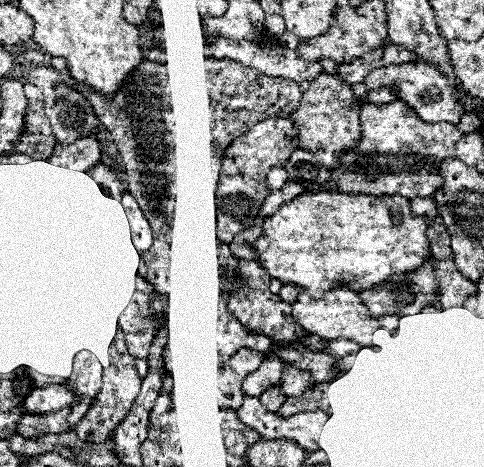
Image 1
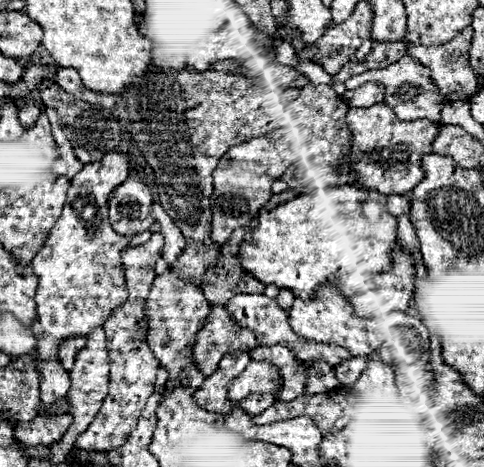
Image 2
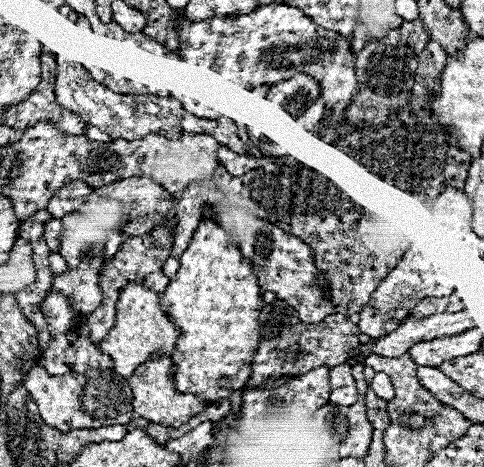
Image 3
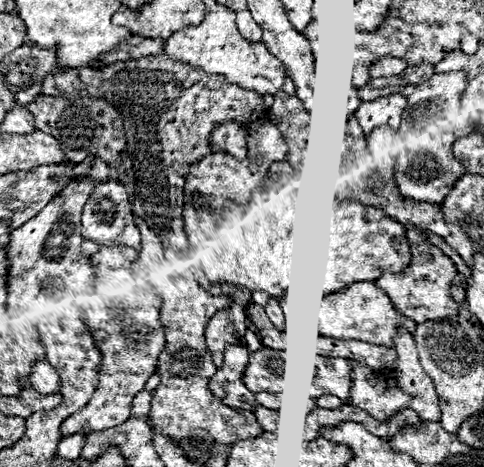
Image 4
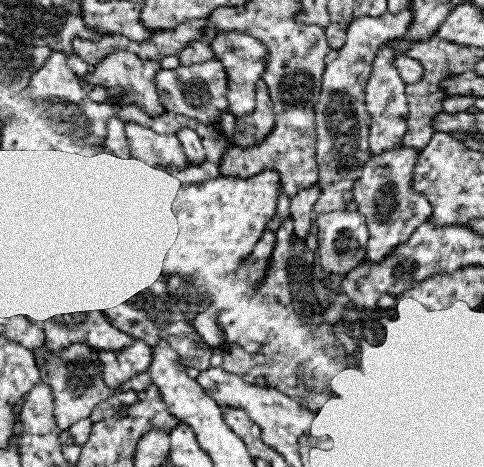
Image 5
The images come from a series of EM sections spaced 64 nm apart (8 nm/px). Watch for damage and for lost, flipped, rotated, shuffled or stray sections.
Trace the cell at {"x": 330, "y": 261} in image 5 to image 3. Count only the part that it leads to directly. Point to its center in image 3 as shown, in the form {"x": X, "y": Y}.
{"x": 292, "y": 105}

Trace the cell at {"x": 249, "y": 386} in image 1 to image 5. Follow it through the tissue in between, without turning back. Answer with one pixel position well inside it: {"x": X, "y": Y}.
{"x": 195, "y": 92}

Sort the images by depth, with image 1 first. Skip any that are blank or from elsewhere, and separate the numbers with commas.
1, 2, 3, 4, 5

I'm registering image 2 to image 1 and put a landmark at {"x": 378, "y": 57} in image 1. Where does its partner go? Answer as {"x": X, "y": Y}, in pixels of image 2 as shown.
{"x": 359, "y": 61}

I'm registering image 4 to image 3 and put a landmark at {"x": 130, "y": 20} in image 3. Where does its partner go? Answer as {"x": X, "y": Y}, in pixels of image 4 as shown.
{"x": 42, "y": 368}

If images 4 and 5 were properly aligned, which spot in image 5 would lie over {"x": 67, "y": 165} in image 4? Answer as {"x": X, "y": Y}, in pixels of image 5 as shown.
{"x": 395, "y": 286}

